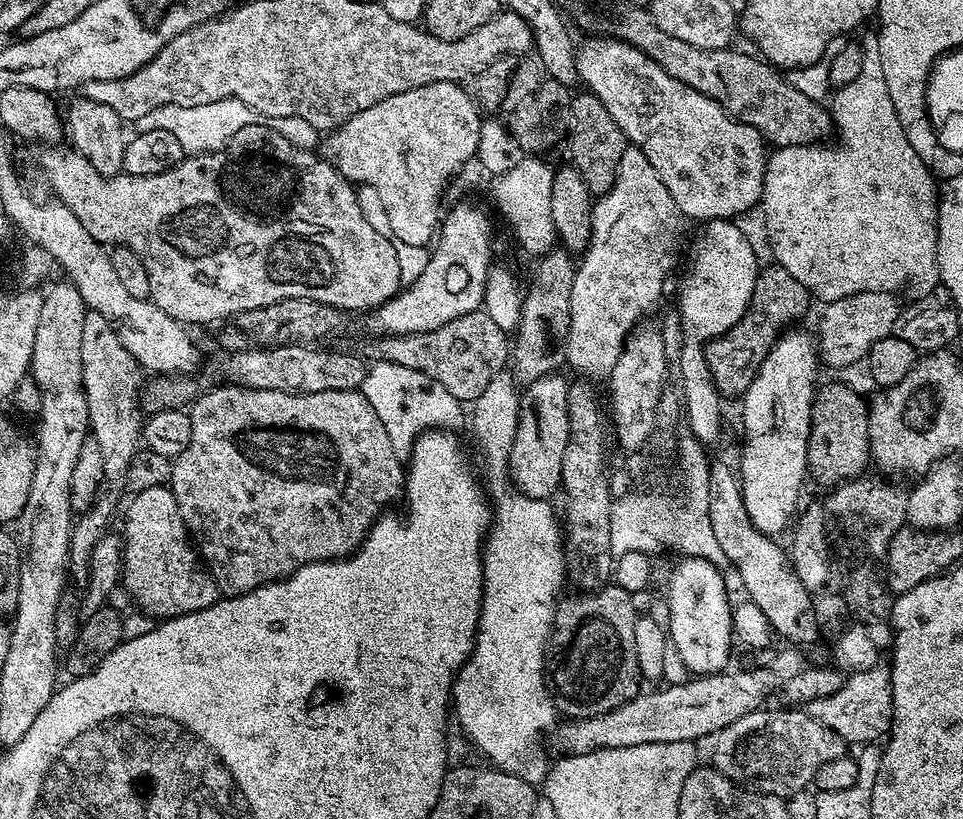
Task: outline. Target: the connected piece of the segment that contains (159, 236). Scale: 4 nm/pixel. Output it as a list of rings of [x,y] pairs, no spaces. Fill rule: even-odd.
[[[253,122],[242,126],[234,138],[230,138],[224,147],[217,152],[192,154],[180,161],[179,164],[168,168],[162,174],[149,176],[103,176],[86,162],[80,152],[68,146],[48,146],[40,156],[40,168],[48,179],[50,187],[56,191],[55,199],[74,210],[74,218],[86,226],[86,234],[105,246],[119,246],[129,248],[142,258],[142,266],[146,266],[146,274],[150,274],[151,300],[170,318],[180,321],[185,326],[192,324],[212,324],[215,320],[224,320],[241,316],[246,310],[258,310],[262,306],[270,306],[274,302],[282,302],[286,298],[314,298],[314,302],[326,302],[330,306],[343,310],[345,313],[364,312],[380,307],[387,300],[391,300],[401,291],[402,281],[399,270],[399,254],[395,243],[385,233],[374,230],[362,214],[362,206],[356,201],[356,188],[339,170],[332,161],[310,148],[299,148],[294,142],[282,138],[282,134],[268,122]]]

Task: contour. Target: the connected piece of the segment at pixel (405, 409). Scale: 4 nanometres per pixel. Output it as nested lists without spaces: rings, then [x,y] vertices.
[[[375,361],[369,367],[362,386],[358,389],[374,406],[382,426],[386,426],[386,434],[390,434],[390,442],[396,455],[401,458],[411,457],[412,448],[424,432],[433,430],[460,430],[465,427],[466,408],[442,382],[434,382],[426,374],[412,370],[410,366],[398,366],[394,362]]]

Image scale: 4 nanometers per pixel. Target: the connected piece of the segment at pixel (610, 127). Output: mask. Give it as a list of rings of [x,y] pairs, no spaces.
[[[576,94],[572,97],[571,163],[582,174],[593,197],[599,198],[614,186],[620,159],[630,145],[624,131],[618,126],[618,122],[614,122],[614,118],[610,118],[610,110],[602,106],[600,99],[591,94],[583,95]]]

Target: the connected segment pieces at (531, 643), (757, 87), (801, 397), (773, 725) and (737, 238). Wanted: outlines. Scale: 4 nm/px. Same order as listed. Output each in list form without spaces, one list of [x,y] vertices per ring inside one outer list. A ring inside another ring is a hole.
[[[503,371],[498,373],[490,382],[490,386],[486,386],[486,390],[482,390],[482,394],[478,394],[478,398],[471,401],[470,404],[470,428],[472,424],[472,432],[476,435],[476,444],[480,447],[481,454],[484,455],[482,487],[490,501],[492,523],[482,545],[484,597],[480,603],[480,621],[478,622],[478,630],[476,631],[476,645],[470,654],[470,658],[466,661],[463,668],[460,669],[456,681],[452,683],[451,703],[454,705],[455,719],[456,716],[460,719],[460,724],[464,727],[465,734],[472,739],[473,744],[489,759],[487,760],[489,763],[496,765],[501,772],[512,772],[518,778],[522,778],[526,782],[539,785],[541,783],[540,779],[548,772],[548,760],[544,757],[543,738],[548,731],[549,735],[558,724],[556,701],[552,698],[550,685],[546,679],[546,653],[548,650],[548,637],[552,635],[552,623],[556,620],[556,606],[562,596],[560,587],[564,584],[564,572],[566,576],[566,540],[562,535],[561,517],[559,520],[559,518],[556,517],[555,510],[552,509],[552,506],[554,506],[553,501],[530,498],[526,493],[520,491],[520,489],[516,487],[510,475],[508,459],[510,458],[512,447],[514,446],[514,436],[518,434],[518,416],[520,414],[521,397],[522,392],[518,387],[516,377],[509,374],[507,371]]]
[[[647,7],[632,8],[629,13],[625,20],[618,21],[610,29],[615,39],[642,49],[683,84],[717,100],[737,120],[754,126],[769,145],[785,148],[795,144],[815,144],[834,132],[831,111],[825,105],[823,108],[819,99],[802,94],[791,79],[784,77],[783,80],[780,77],[783,75],[769,61],[755,55],[747,56],[744,52],[732,52],[731,47],[711,52],[698,50],[698,46],[686,46],[686,42],[670,38],[666,30],[658,27]]]
[[[785,331],[760,364],[754,382],[745,390],[744,403],[744,449],[740,452],[739,481],[744,496],[746,513],[758,531],[769,537],[779,537],[779,532],[789,531],[794,513],[801,507],[800,491],[808,474],[808,439],[810,438],[810,401],[817,387],[816,371],[822,368],[818,359],[818,344],[804,332]]]
[[[807,710],[768,711],[746,714],[716,733],[711,763],[733,782],[743,782],[769,796],[789,798],[805,791],[822,766],[845,755],[846,742],[834,734],[834,730],[822,726]]]
[[[716,219],[705,221],[693,242],[688,246],[690,254],[686,264],[684,276],[678,282],[676,302],[680,312],[680,344],[692,348],[704,349],[709,339],[729,332],[741,320],[742,315],[749,308],[750,298],[753,297],[754,286],[759,276],[760,262],[749,238],[735,225],[732,220]]]

